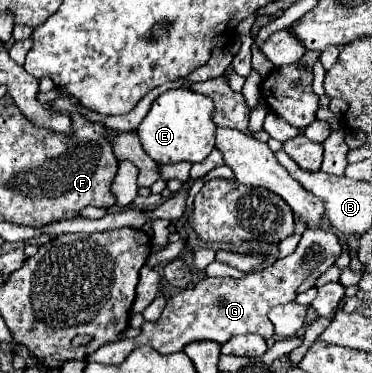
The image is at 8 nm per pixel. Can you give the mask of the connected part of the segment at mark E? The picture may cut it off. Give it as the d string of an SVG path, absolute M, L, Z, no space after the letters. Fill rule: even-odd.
M187 88L167 90L153 104L137 128L143 150L159 164L201 162L215 148L215 124L211 120L213 102L207 96L197 96Z

